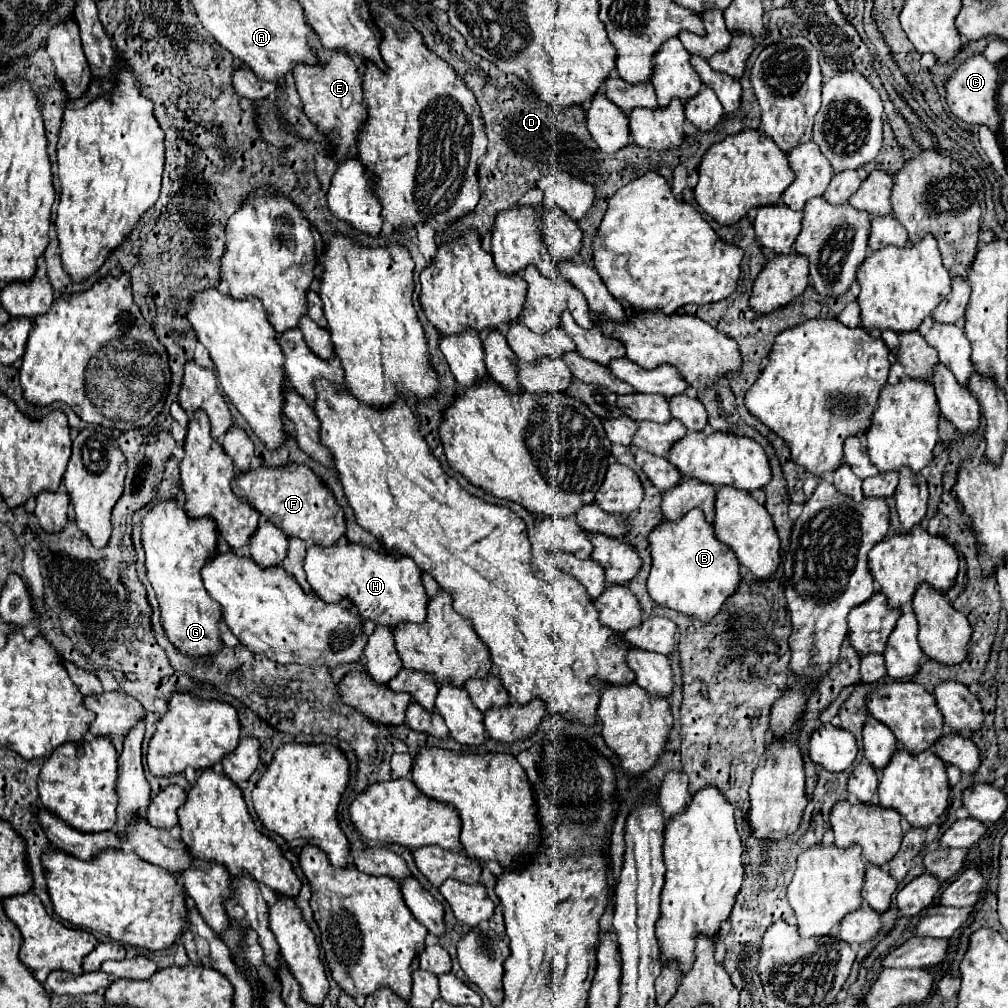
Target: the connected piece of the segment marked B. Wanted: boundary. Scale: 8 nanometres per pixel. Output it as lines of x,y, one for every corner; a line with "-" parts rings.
698,508
686,512
674,522
658,524
650,532
648,544
652,556
648,594
658,604
708,622
740,584
734,552
714,536
712,524
704,520
704,514

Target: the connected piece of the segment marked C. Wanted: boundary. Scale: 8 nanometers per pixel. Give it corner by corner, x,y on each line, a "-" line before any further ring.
970,54
956,72
946,80
946,104
950,112
968,124
986,124
992,132
998,130
1000,116
996,110
998,70
982,54

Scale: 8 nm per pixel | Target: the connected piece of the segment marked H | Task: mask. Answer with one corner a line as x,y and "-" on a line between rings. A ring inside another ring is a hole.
348,542
344,546
318,546
312,544
306,554
304,570
312,590
326,602
338,602
350,598
362,618
374,620
394,628
400,622
424,622
428,596
420,580
420,568
410,556
376,552
368,546

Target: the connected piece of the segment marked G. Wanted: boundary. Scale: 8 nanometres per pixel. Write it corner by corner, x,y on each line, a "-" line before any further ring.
178,498
158,502
142,518
142,546
146,550
146,574
156,592
162,624
172,644
188,654
202,656
216,652
222,644
218,620
222,616
220,604
208,596
202,584
200,568
216,554
218,528
212,518
190,518
184,508
178,506

